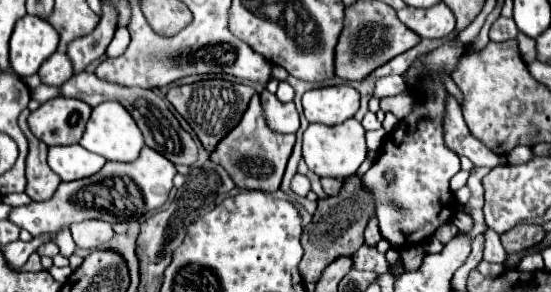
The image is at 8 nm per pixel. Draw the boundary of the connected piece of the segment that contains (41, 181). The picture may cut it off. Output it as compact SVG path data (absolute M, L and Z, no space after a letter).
M24 109L20 113L20 129L24 131L24 135L28 137L30 143L30 151L26 157L26 193L32 197L32 201L44 201L50 199L54 195L54 189L58 189L60 185L60 177L52 173L52 169L46 163L46 155L48 155L48 145L44 141L40 141L28 127L28 115L30 109Z

